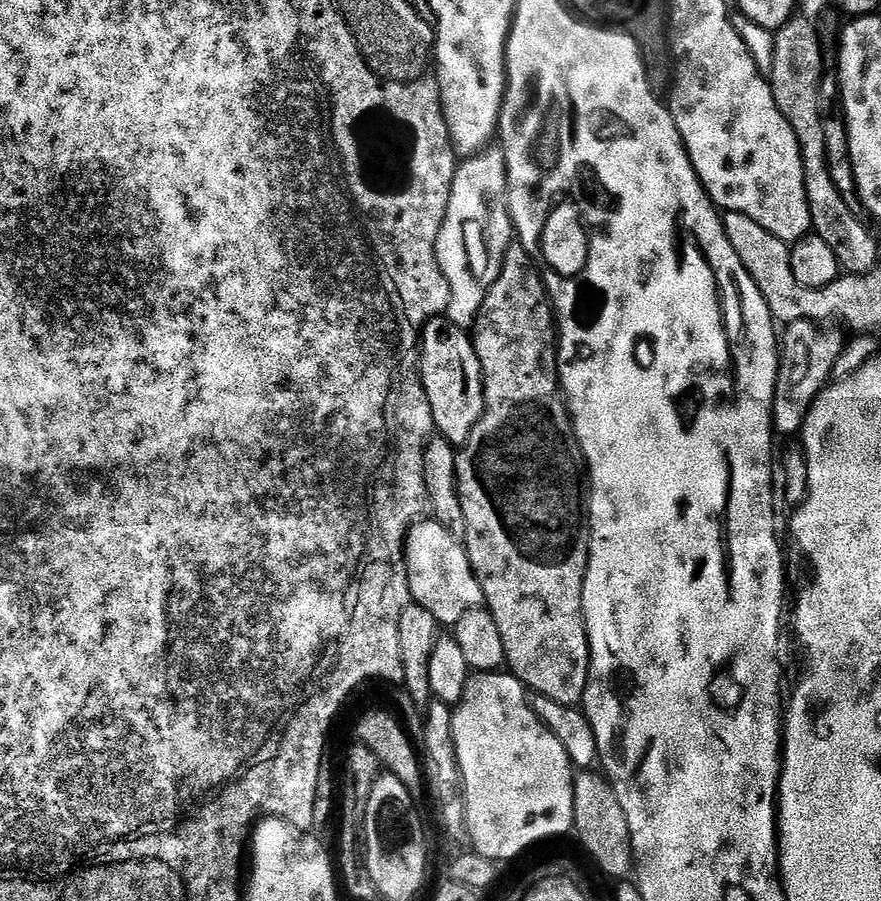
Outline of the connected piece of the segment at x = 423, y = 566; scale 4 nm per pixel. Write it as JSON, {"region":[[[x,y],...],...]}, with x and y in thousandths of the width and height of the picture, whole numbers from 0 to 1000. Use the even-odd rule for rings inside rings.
{"region":[[[477,575],[463,588],[459,599],[459,626],[463,629],[463,645],[469,667],[493,681],[496,694],[515,695],[529,677],[549,670],[547,650],[533,628],[526,603],[493,575]]]}

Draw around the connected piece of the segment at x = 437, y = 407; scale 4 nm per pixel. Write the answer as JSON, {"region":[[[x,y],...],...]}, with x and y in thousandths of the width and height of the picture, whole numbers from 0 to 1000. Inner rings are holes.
{"region":[[[503,350],[495,351],[482,357],[476,368],[476,393],[474,416],[488,446],[494,478],[513,494],[526,495],[549,457],[549,423],[531,422],[531,408],[541,407],[535,372]]]}

